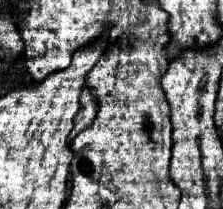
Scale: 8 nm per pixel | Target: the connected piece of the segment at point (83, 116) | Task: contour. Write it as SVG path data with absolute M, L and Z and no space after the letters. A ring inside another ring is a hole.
M84 88L82 94L80 94L80 110L78 110L76 118L74 118L72 138L74 138L76 134L80 134L82 130L86 130L86 128L92 124L92 120L96 118L96 108L98 108L98 106L96 106L96 102L94 102L92 92L90 92L88 88Z

